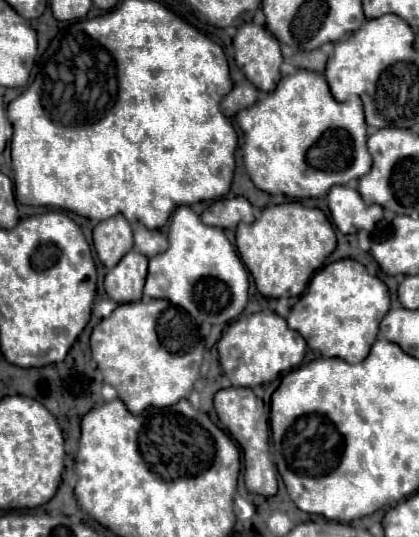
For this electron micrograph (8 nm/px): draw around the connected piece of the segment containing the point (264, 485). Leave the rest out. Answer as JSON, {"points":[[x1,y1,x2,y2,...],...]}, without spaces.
{"points":[[228,387,228,389,220,389,214,395,214,409,224,429,232,435,232,439,238,441,238,445,244,451,246,489,258,495,276,495,278,477,270,459,270,429,268,429,268,417,266,417,262,399,258,399,254,391,248,387]]}

